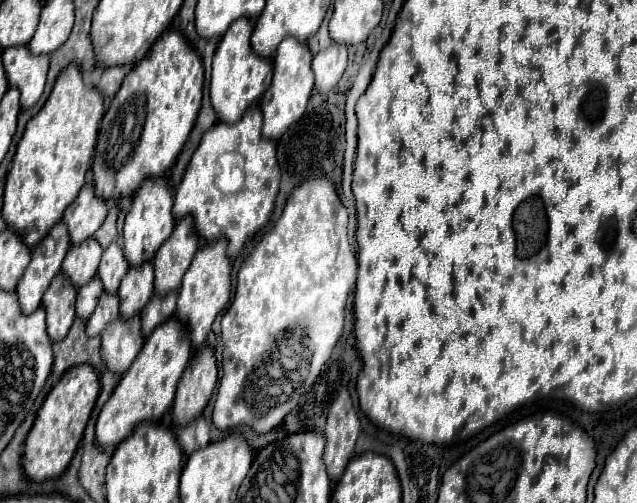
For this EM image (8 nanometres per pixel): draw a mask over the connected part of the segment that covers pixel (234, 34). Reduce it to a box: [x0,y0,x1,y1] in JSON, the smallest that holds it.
[210,17,274,123]

